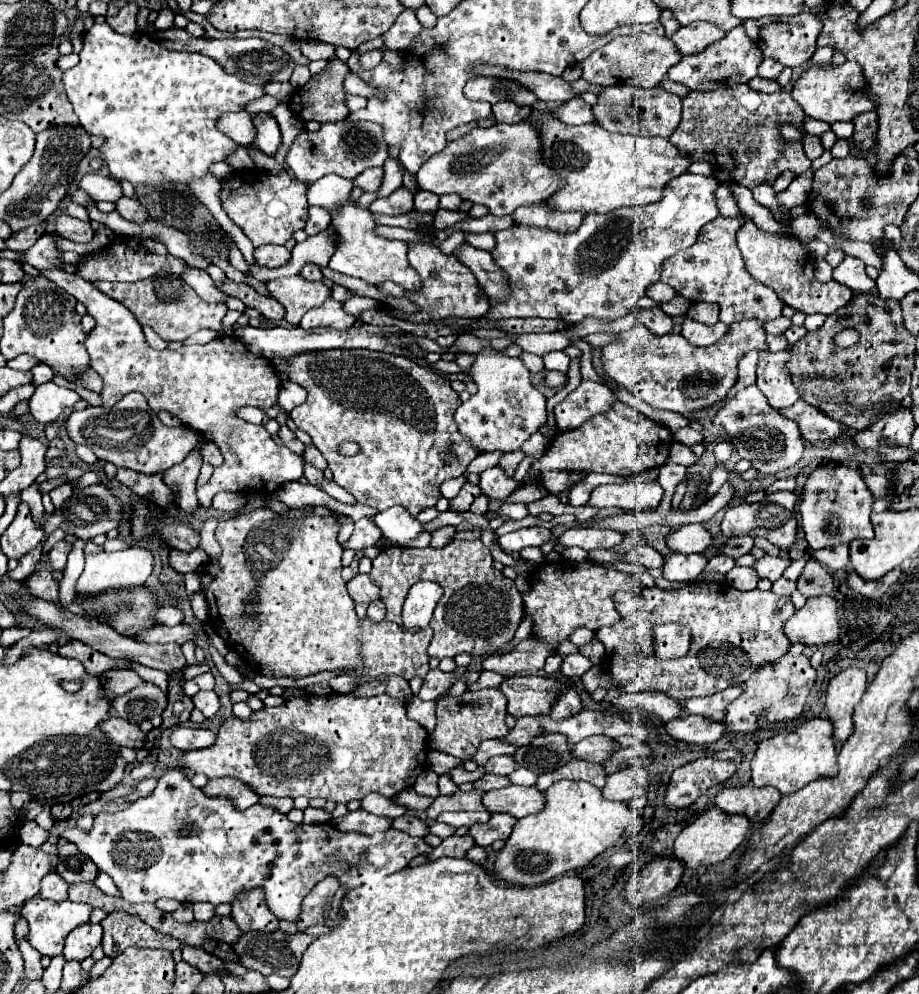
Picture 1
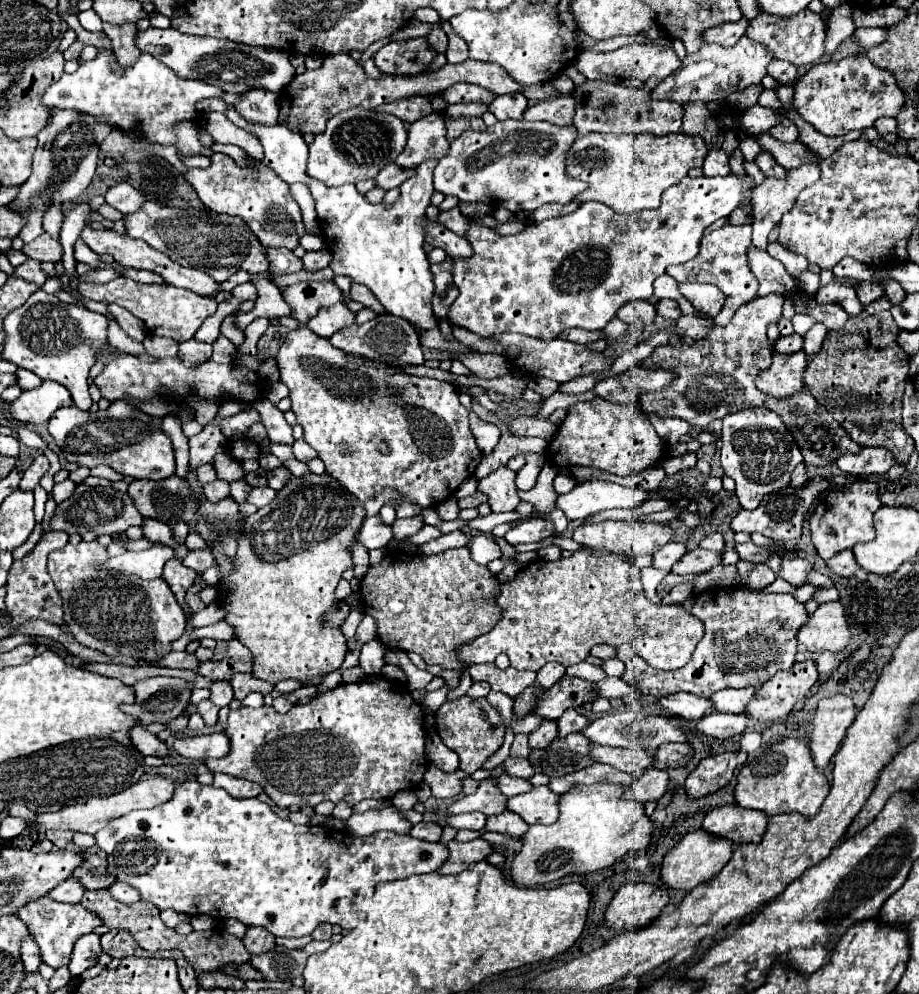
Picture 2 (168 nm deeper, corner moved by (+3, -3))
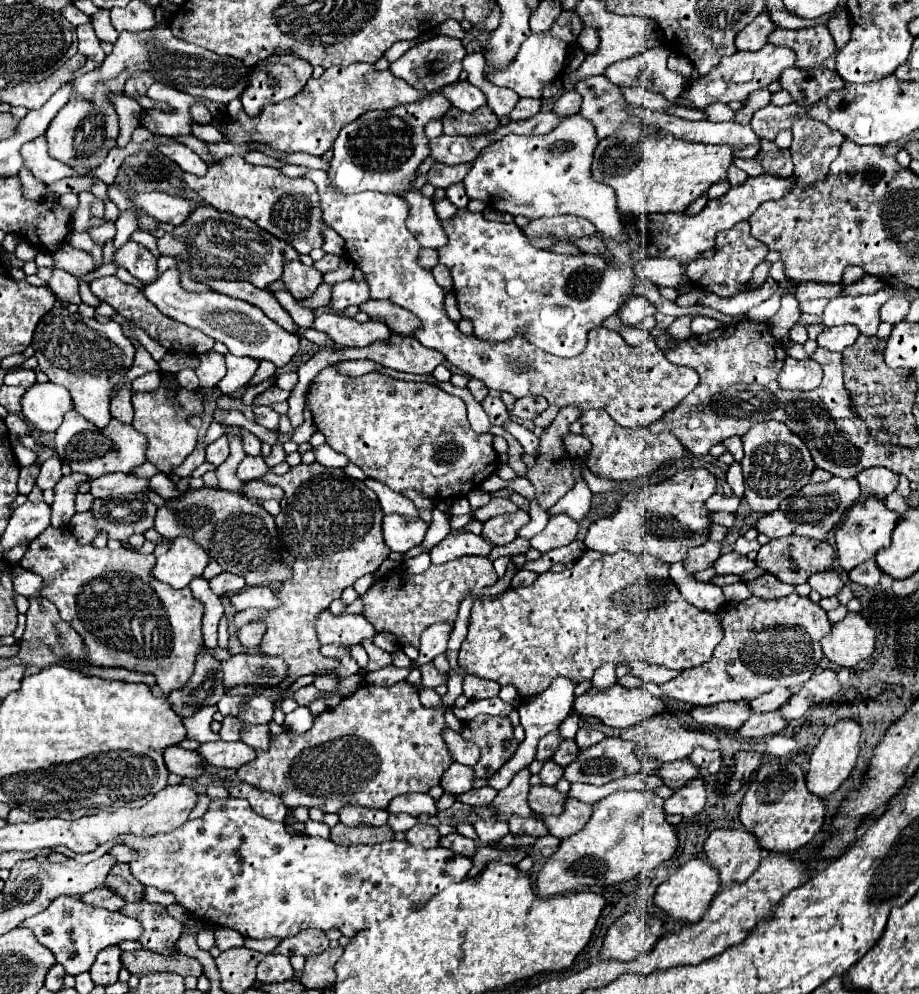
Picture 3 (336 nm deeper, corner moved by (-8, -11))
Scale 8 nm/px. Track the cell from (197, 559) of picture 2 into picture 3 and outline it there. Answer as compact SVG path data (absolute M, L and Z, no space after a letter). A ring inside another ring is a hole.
M221 572L219 576L211 578L209 580L209 588L215 592L215 594L235 594L239 590L245 588L245 580L237 574L229 574L229 572Z

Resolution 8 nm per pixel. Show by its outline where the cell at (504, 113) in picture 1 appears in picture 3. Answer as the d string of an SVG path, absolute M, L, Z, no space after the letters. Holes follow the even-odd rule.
M519 98L519 102L515 104L515 108L511 110L509 118L513 122L519 122L519 120L527 120L531 116L535 116L541 108L541 100L535 100L535 98Z

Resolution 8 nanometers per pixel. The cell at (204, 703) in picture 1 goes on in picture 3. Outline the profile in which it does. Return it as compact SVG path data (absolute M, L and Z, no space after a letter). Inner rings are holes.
M225 716L223 722L221 722L221 740L225 742L233 742L233 740L239 740L239 730L241 730L243 722L239 722L235 716Z

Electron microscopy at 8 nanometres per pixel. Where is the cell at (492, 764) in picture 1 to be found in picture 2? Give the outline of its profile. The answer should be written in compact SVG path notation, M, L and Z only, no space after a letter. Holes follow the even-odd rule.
M506 758L504 770L506 770L506 774L518 776L518 778L530 778L534 774L528 758Z

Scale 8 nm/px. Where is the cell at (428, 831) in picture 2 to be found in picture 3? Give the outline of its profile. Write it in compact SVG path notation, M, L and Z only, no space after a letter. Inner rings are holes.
M453 832L453 834L441 836L441 840L439 840L439 846L443 846L443 848L449 848L449 850L453 850L453 852L461 854L461 856L467 856L467 858L471 858L471 854L473 854L473 848L475 848L475 842L473 842L473 840L469 840L469 838L465 838L465 836L461 836L461 834L457 834L457 832Z

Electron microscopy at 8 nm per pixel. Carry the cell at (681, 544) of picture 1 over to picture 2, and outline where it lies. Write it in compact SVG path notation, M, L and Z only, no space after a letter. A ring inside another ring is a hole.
M716 532L716 534L710 534L710 536L706 536L706 538L700 542L700 548L724 552L724 548L726 548L726 542L724 542L722 534L720 534L720 532Z

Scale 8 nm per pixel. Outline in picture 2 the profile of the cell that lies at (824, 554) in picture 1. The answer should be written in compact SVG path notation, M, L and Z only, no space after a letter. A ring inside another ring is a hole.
M842 550L838 556L834 556L832 560L826 562L830 566L830 570L838 576L854 576L856 570L860 568L858 562L854 560L854 554L852 550Z

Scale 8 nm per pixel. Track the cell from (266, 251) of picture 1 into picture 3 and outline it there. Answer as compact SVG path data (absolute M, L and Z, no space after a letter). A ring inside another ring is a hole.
M293 260L285 266L285 272L281 280L285 282L287 290L299 300L307 298L315 292L315 288L321 284L323 274L317 272L313 266L305 266L301 260Z

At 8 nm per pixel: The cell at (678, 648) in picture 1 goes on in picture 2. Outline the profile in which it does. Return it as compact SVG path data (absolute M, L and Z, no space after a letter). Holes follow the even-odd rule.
M580 548L570 558L556 562L544 562L538 558L524 566L514 580L500 586L496 604L502 608L500 622L488 634L466 642L456 650L464 666L494 662L498 654L506 654L512 668L538 672L546 662L560 662L564 666L584 662L590 654L590 648L596 644L634 644L634 650L650 666L660 670L676 670L690 660L696 644L704 636L704 624L692 612L688 612L684 604L654 604L646 598L640 582L640 568L634 564L634 556L626 556L622 552L614 554L606 550Z

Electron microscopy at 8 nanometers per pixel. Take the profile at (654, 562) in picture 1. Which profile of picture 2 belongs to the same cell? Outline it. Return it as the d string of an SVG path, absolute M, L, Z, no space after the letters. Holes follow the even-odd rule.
M670 542L670 544L662 546L662 548L654 554L652 566L654 566L654 568L670 570L686 552L688 552L688 548L686 548L684 542Z

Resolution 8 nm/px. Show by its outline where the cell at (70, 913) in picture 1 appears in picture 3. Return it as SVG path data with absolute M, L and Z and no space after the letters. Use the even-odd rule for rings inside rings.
M59 896L51 902L51 906L27 920L23 920L25 928L31 928L37 936L37 940L49 948L55 956L55 960L65 968L67 974L77 976L81 972L87 972L97 956L107 946L115 946L121 940L137 940L141 936L141 924L121 912L109 912L103 908L89 908L87 904L81 904L79 898Z

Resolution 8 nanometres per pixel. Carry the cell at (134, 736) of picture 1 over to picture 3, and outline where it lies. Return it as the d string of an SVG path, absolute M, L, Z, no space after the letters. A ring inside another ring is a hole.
M169 746L163 750L167 770L183 778L197 778L203 774L203 760L197 752L183 750L179 746Z

